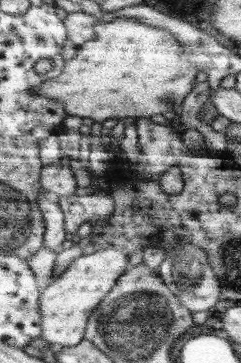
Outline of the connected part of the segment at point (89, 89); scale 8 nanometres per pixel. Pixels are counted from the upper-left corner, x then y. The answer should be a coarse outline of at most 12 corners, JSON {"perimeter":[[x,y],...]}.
{"perimeter":[[97,23],[34,94],[70,116],[182,106],[196,65],[170,32]]}

